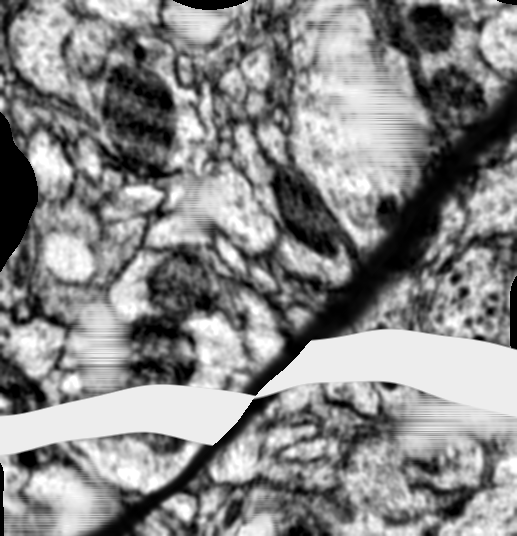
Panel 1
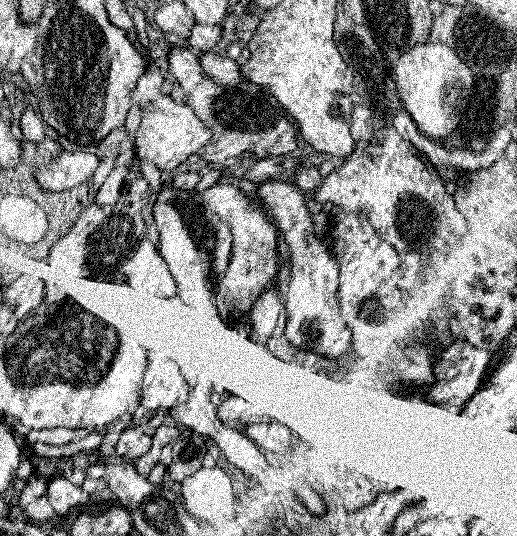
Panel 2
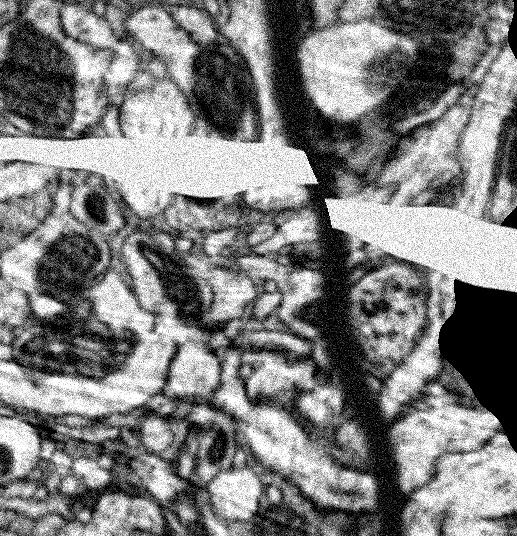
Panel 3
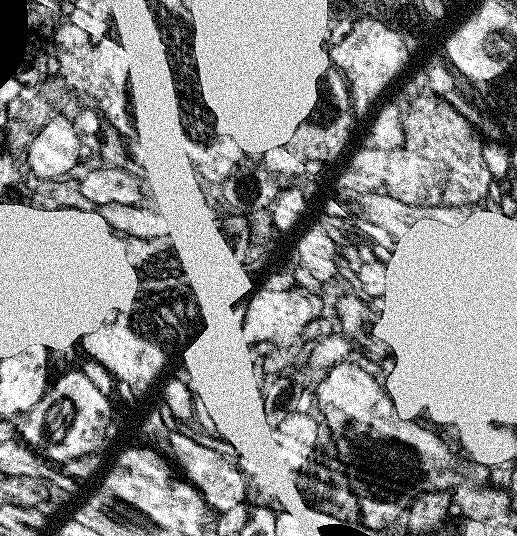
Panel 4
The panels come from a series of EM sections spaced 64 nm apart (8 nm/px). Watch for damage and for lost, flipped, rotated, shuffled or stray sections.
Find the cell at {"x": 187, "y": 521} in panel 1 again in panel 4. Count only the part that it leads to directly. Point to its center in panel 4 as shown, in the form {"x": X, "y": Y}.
{"x": 176, "y": 395}

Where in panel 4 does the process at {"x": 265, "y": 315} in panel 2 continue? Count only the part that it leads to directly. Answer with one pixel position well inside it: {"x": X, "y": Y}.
{"x": 376, "y": 280}

